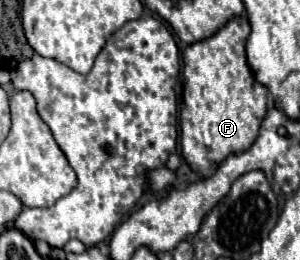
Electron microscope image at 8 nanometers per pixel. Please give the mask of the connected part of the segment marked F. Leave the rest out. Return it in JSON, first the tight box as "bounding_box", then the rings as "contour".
{"bounding_box":[181,16,269,166],"contour":[[[245,16],[229,20],[219,32],[211,38],[195,42],[183,50],[183,112],[187,120],[181,122],[181,154],[191,166],[201,166],[203,162],[219,166],[227,156],[245,152],[257,138],[261,122],[267,114],[267,98],[269,92],[261,86],[247,64],[245,56],[245,42],[251,32],[249,20]]]}

